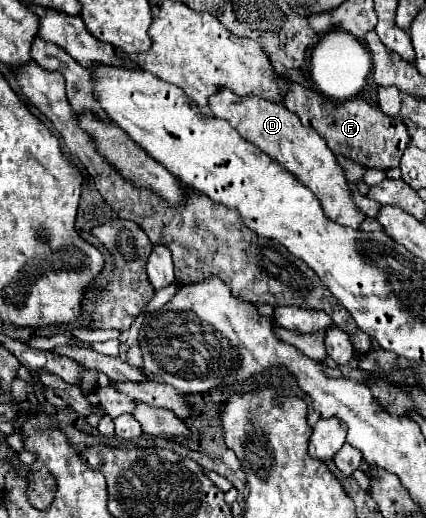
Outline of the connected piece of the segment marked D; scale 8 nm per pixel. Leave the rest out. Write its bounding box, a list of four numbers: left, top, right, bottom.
[209,89,365,229]

